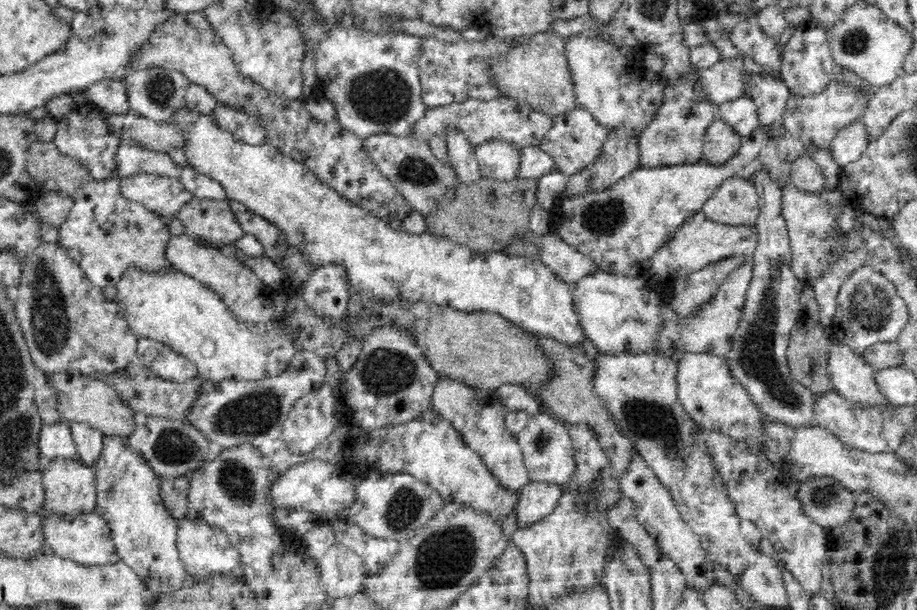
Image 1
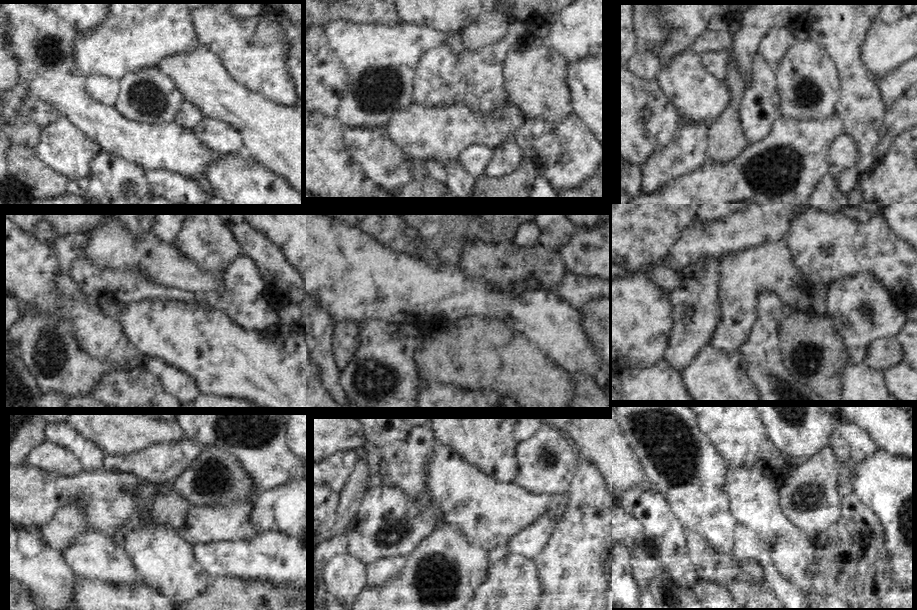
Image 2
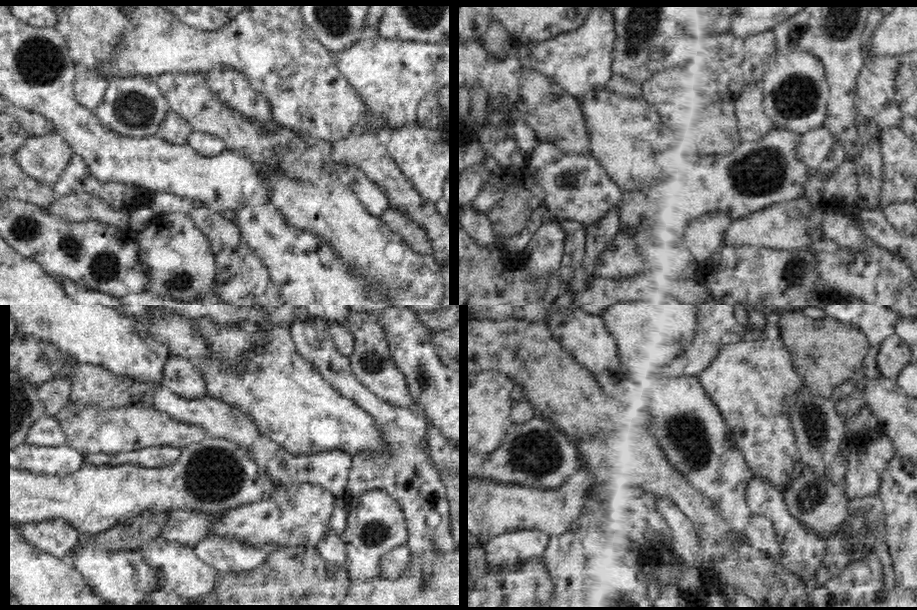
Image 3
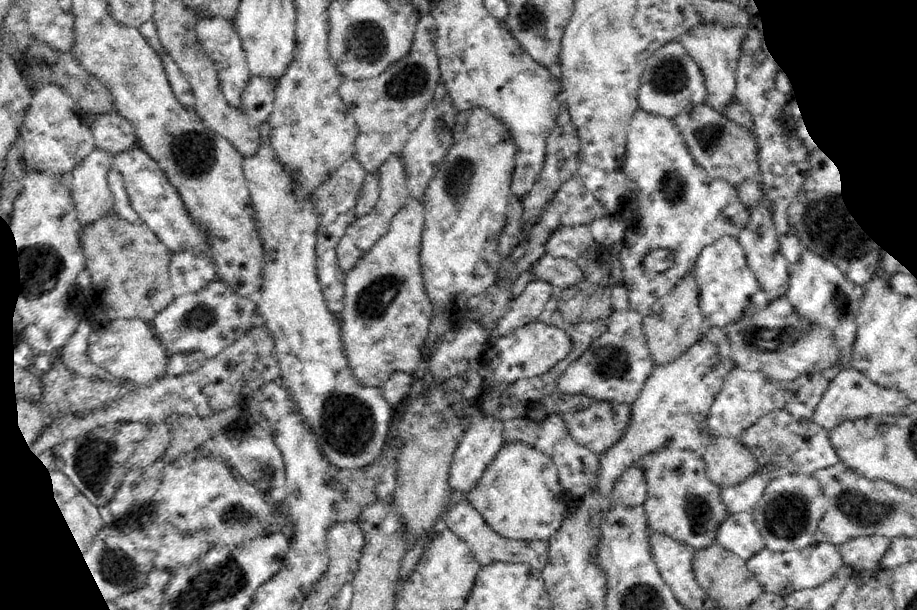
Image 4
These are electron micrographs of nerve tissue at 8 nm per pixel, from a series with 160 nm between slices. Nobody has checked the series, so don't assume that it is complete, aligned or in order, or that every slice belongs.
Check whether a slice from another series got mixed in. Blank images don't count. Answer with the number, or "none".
none

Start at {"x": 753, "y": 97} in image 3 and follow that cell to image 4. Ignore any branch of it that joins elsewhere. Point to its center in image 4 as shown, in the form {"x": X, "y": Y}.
{"x": 741, "y": 496}

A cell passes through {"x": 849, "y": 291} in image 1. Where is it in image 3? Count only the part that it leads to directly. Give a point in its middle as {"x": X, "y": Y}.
{"x": 865, "y": 309}

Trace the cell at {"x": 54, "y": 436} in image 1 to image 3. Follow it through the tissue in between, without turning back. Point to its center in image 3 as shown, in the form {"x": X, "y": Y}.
{"x": 63, "y": 460}

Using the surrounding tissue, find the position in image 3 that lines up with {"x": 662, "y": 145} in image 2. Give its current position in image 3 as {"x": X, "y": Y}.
{"x": 654, "y": 154}

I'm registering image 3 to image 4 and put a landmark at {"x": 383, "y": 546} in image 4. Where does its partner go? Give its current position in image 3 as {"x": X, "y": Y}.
{"x": 648, "y": 469}

